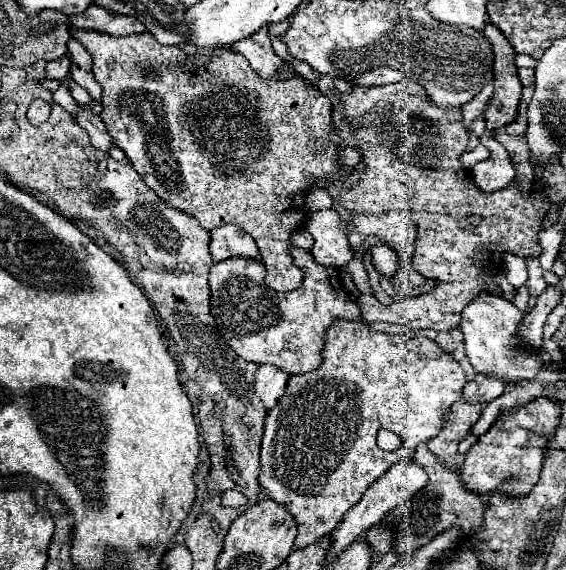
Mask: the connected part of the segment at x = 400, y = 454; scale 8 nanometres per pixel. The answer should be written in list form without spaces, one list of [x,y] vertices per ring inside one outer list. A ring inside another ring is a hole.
[[[338,320],[334,326],[330,326],[328,334],[326,334],[326,346],[324,346],[324,362],[320,368],[316,368],[314,372],[310,374],[300,374],[300,378],[292,378],[292,388],[286,390],[286,394],[278,400],[278,404],[266,414],[266,422],[264,422],[264,438],[262,438],[262,452],[260,452],[260,476],[258,476],[258,484],[264,488],[264,492],[270,496],[270,500],[274,500],[276,504],[284,506],[292,518],[296,520],[296,526],[298,526],[298,536],[296,536],[296,542],[294,542],[294,550],[302,550],[306,548],[308,544],[312,542],[318,542],[322,536],[326,536],[328,532],[332,532],[336,528],[336,524],[342,520],[342,516],[346,514],[346,510],[350,506],[354,506],[358,502],[358,498],[366,492],[366,488],[370,484],[374,484],[392,464],[396,462],[406,462],[406,460],[412,460],[414,458],[414,452],[416,452],[416,446],[420,442],[428,442],[430,438],[434,438],[440,428],[444,426],[444,420],[450,412],[450,406],[462,398],[462,386],[466,382],[464,378],[464,370],[462,366],[450,356],[446,354],[444,350],[440,350],[440,346],[430,340],[430,338],[424,338],[424,336],[392,336],[392,334],[386,334],[386,332],[376,332],[372,330],[366,322],[346,322],[346,320]],[[384,428],[384,430],[390,430],[394,432],[398,438],[400,438],[400,446],[392,452],[386,452],[382,448],[378,448],[378,442],[376,442],[376,434],[378,430]],[[308,524],[312,530],[316,530],[318,534],[308,534]]]

